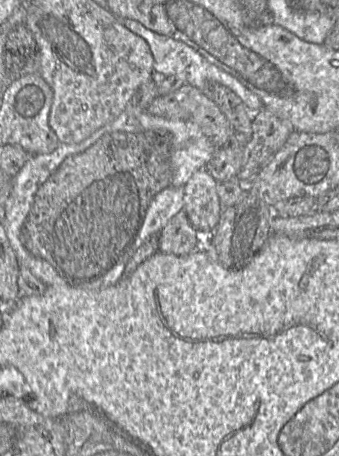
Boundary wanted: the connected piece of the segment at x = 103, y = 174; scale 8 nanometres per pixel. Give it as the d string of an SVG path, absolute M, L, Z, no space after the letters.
M115 131L108 134L103 135L99 140L97 140L92 146L84 150L83 152L73 154L68 156L62 164L59 166L59 168L54 172L37 190L36 195L34 197L34 203L32 205L32 208L26 218L25 223L23 224L20 232L20 239L23 244L23 246L34 256L38 258L44 259L52 268L53 266L59 271L59 273L73 286L81 287L84 289L100 289L101 282L109 282L114 280L116 283L125 276L125 268L129 260L132 258L134 253L138 250L138 248L142 245L143 239L140 238L140 234L138 234L138 231L140 230L146 211L148 209L148 206L153 199L153 197L161 192L163 189L171 185L171 179L172 179L172 165L171 165L171 136L167 132L163 131L141 131L141 132L126 132L126 131Z

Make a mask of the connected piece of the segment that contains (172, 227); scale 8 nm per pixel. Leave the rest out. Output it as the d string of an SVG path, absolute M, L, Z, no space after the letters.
M181 210L174 217L170 219L167 225L163 228L158 236L159 251L166 254L174 254L178 256L188 255L195 250L202 247L204 242L203 238L208 236L202 236L190 223L184 210Z

